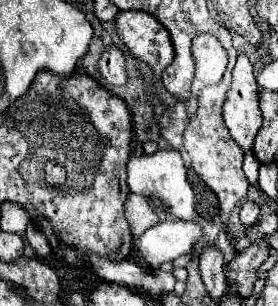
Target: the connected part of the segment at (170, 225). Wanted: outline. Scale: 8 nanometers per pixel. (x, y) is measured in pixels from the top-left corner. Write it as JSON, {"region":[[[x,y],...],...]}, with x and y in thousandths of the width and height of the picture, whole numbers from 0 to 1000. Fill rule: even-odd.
{"region":[[[601,709],[536,742],[514,768],[478,775],[478,801],[493,807],[507,853],[558,879],[594,853],[622,853],[629,840],[687,827],[716,775],[723,748],[709,735]]]}

